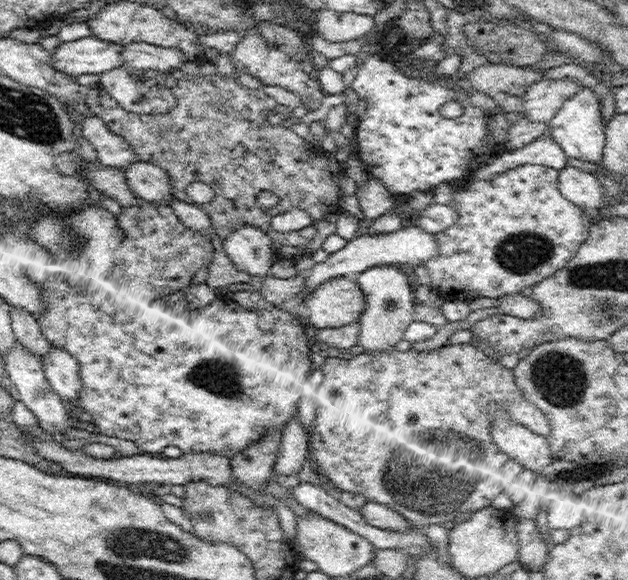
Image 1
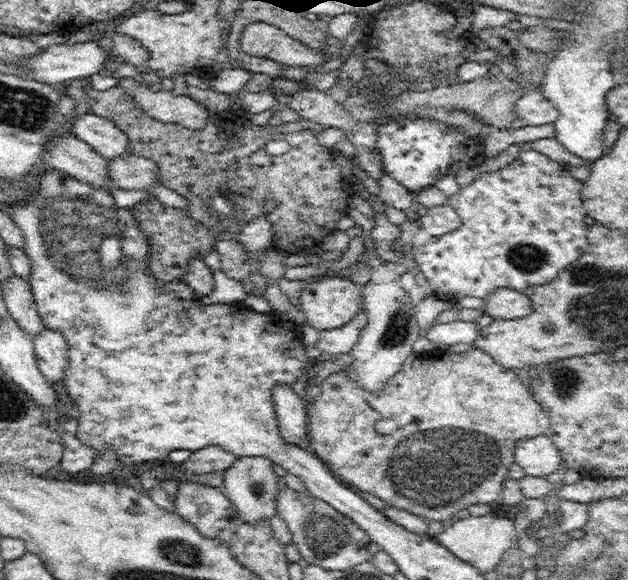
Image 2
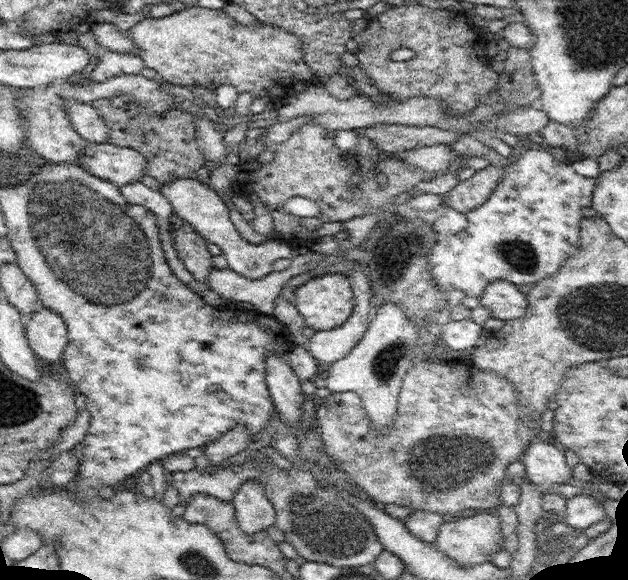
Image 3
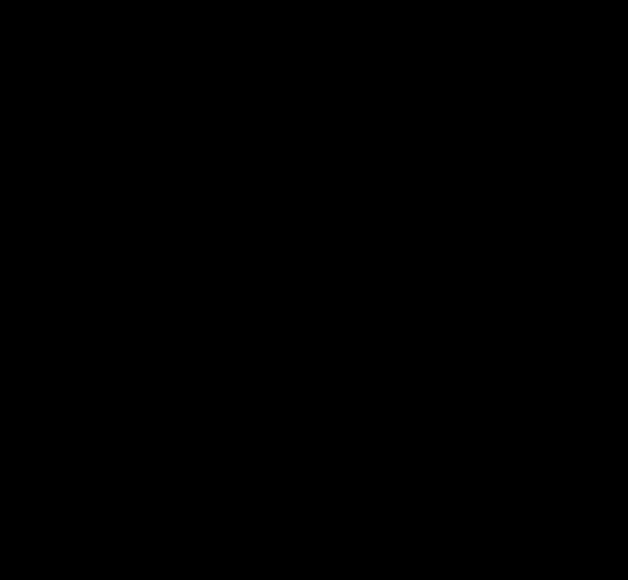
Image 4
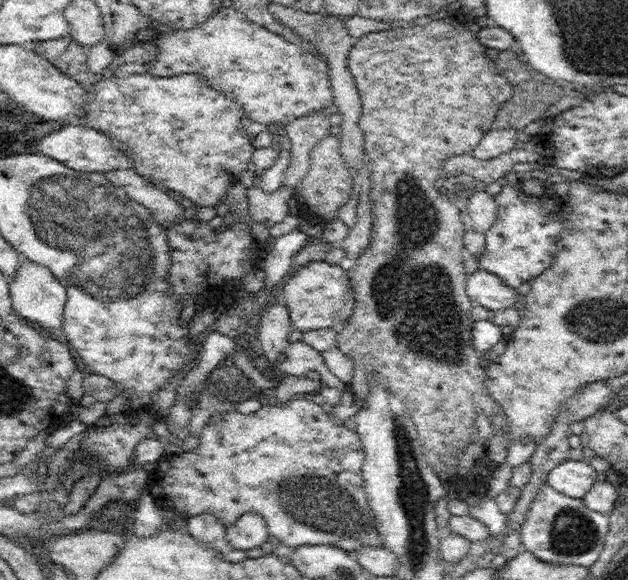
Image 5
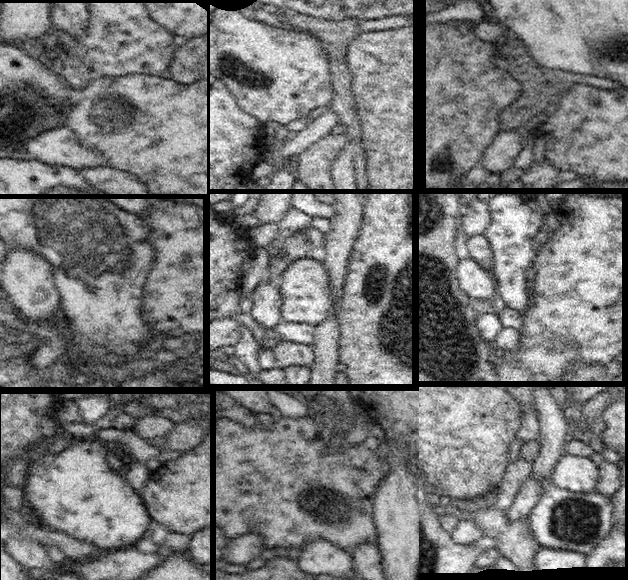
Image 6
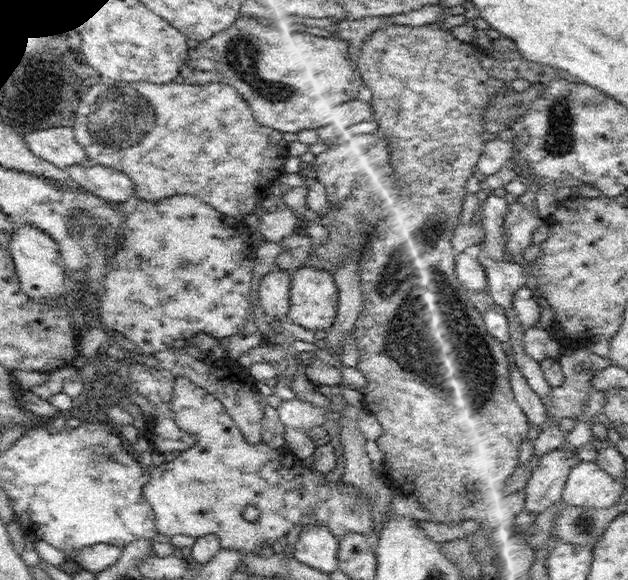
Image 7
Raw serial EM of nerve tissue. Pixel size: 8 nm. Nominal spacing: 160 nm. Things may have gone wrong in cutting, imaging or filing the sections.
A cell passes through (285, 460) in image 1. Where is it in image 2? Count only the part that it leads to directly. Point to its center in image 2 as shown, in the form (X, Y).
(292, 417)

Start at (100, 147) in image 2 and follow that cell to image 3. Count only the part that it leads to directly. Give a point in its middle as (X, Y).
(85, 119)

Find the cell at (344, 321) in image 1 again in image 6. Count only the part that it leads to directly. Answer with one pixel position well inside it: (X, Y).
(306, 291)

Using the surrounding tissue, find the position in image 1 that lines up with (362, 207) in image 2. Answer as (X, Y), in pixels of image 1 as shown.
(358, 206)

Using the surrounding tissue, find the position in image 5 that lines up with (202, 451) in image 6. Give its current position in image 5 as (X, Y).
(201, 444)

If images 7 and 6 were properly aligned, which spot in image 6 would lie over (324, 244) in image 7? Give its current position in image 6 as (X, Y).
(314, 236)

